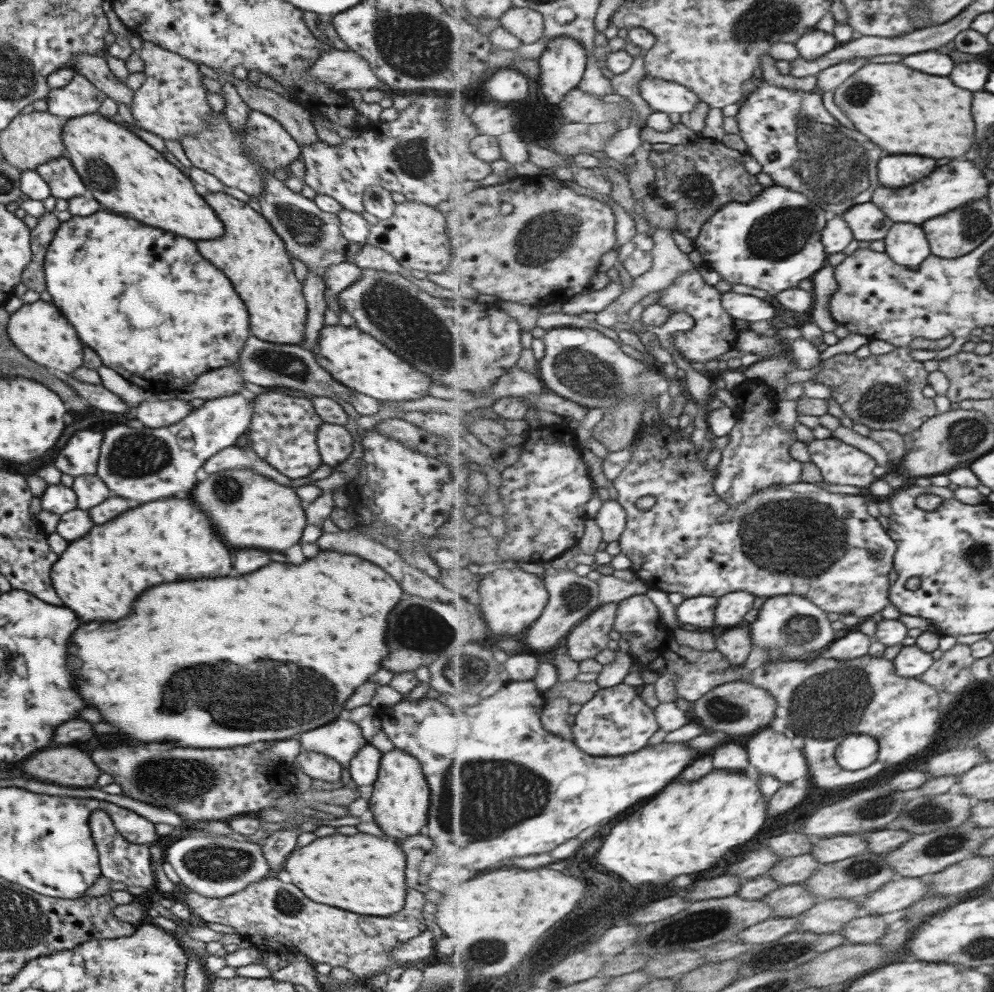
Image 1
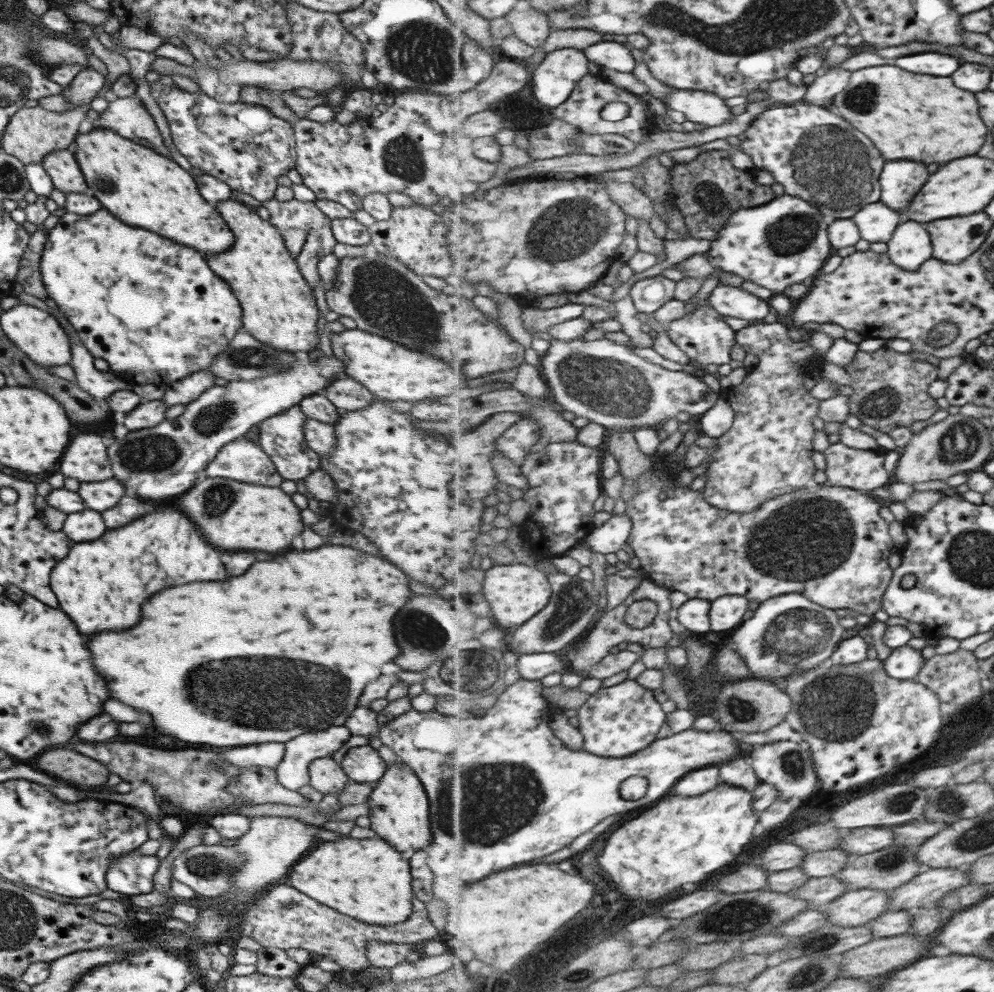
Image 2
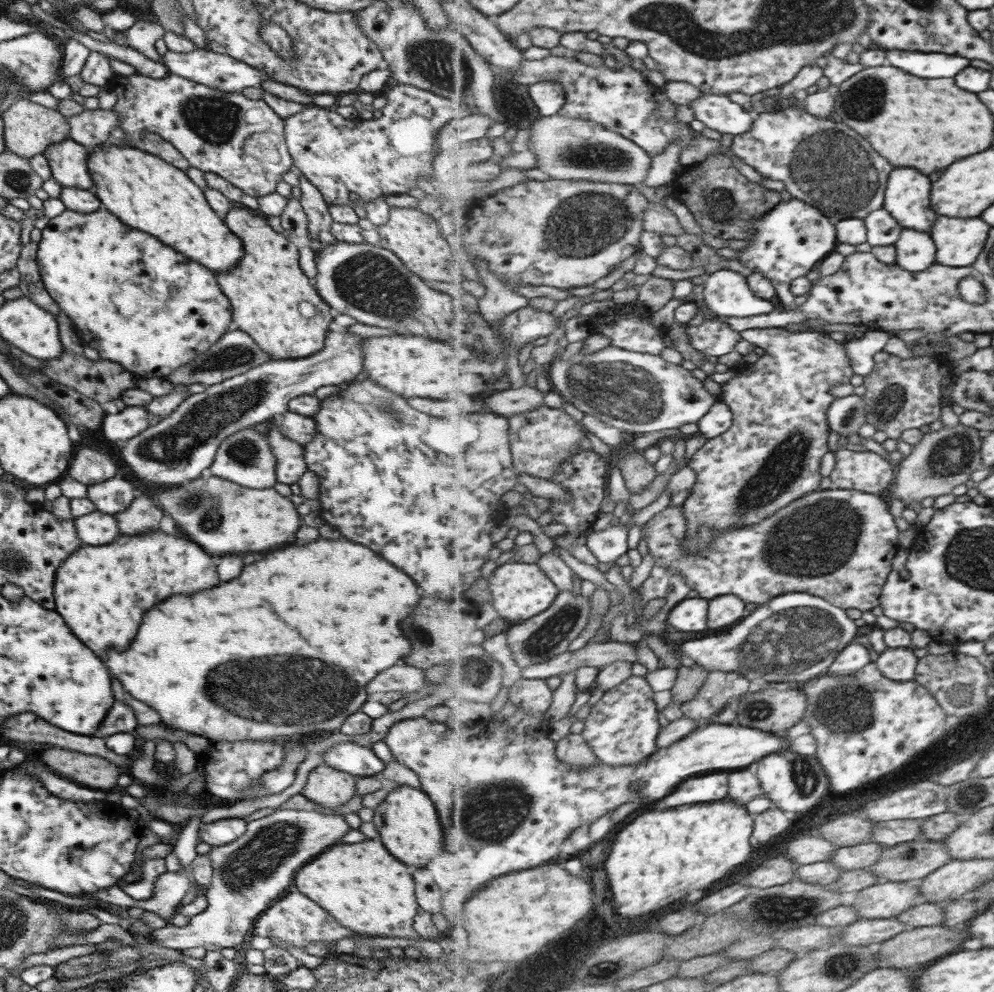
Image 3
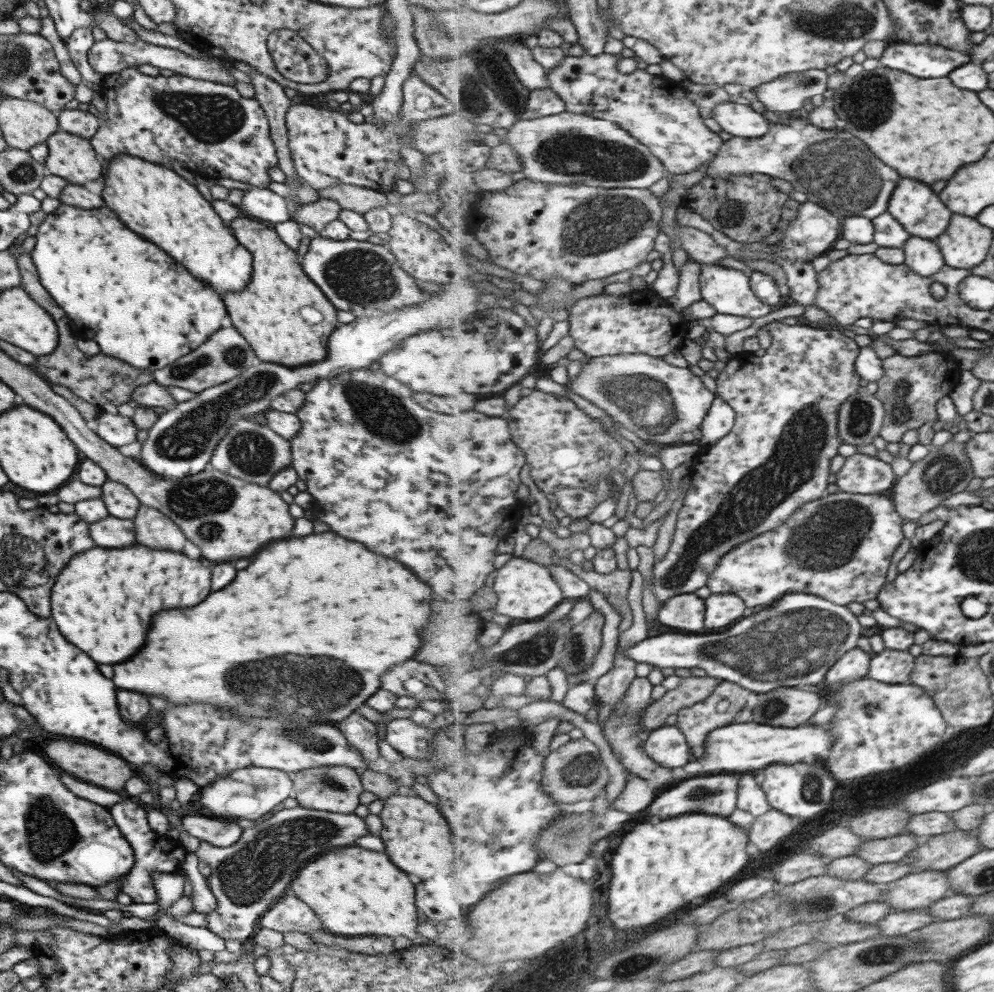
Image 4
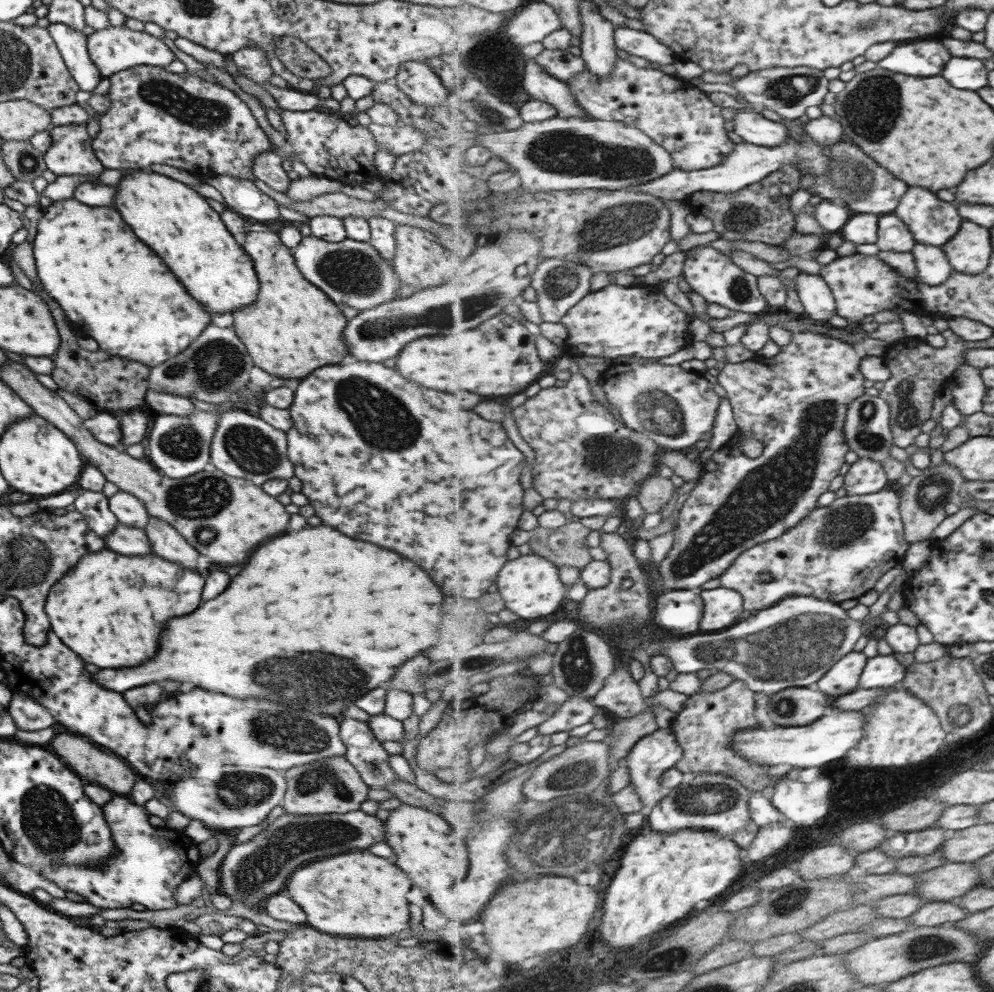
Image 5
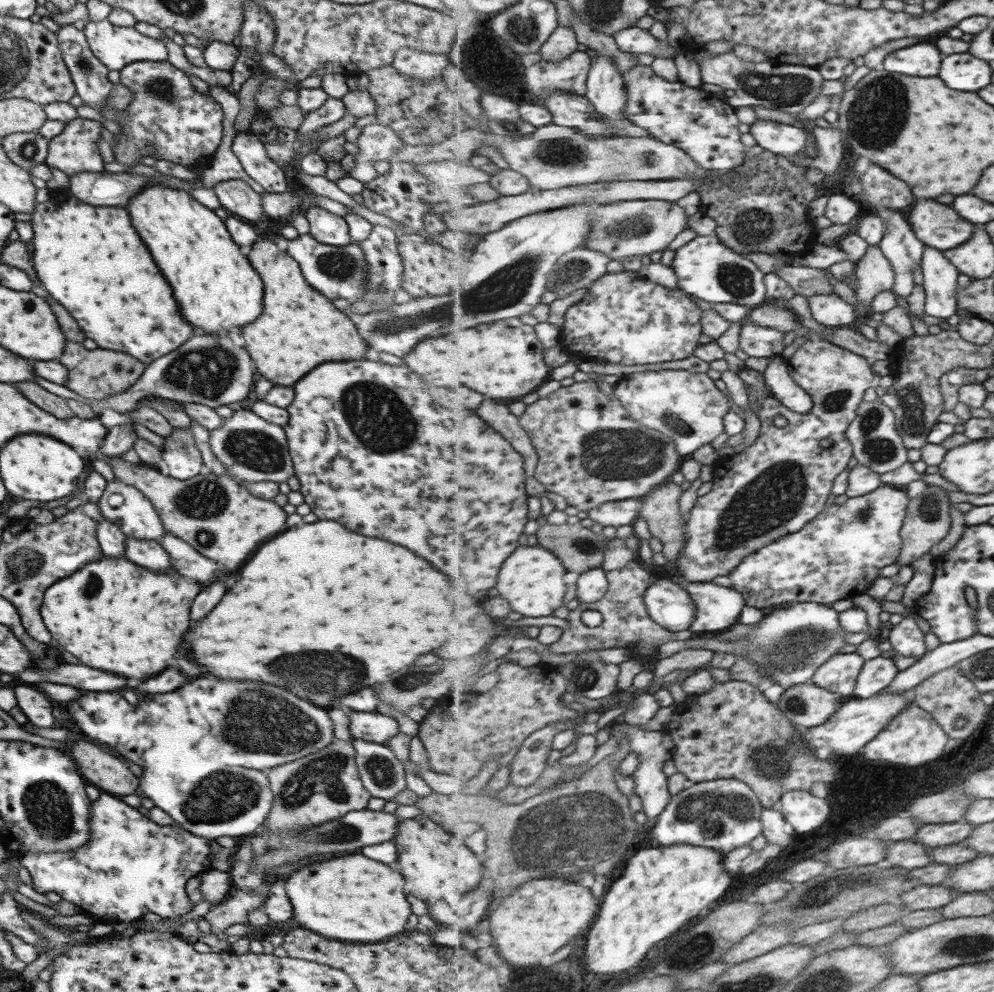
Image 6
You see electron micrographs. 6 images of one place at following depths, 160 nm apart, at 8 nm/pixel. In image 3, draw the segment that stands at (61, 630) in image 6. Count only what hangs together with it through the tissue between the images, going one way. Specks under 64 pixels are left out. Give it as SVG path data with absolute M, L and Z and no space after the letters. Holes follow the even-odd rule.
M147 532L137 536L117 536L113 542L103 546L81 545L60 564L52 584L55 596L55 612L61 614L67 628L97 656L103 656L107 648L125 650L137 632L141 616L153 604L165 600L171 594L189 594L217 586L219 578L211 558L193 542L179 534Z

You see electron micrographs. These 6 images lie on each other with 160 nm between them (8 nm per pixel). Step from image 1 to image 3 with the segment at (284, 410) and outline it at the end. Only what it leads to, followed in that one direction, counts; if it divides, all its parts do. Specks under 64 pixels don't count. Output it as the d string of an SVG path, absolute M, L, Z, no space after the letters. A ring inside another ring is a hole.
M276 421L272 422L266 438L276 460L274 470L276 482L289 485L297 483L300 476L306 471L302 445L286 439L279 432Z

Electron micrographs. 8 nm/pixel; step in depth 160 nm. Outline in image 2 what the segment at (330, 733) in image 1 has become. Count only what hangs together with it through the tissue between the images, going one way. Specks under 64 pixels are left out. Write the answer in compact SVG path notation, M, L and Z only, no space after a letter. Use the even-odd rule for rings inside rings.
M342 725L331 726L317 732L301 733L289 739L283 743L285 753L283 753L283 759L281 759L277 767L275 767L277 782L279 782L283 788L287 788L287 790L297 791L301 786L305 786L309 780L308 765L317 758L330 757L341 748L349 736L349 730Z

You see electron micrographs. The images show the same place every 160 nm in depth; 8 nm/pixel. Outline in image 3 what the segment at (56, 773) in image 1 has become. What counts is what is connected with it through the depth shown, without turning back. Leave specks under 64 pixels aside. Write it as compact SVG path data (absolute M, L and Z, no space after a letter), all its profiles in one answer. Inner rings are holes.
M51 748L43 750L41 760L61 776L85 786L91 784L91 788L111 788L117 778L117 768L99 756L83 756L79 752Z

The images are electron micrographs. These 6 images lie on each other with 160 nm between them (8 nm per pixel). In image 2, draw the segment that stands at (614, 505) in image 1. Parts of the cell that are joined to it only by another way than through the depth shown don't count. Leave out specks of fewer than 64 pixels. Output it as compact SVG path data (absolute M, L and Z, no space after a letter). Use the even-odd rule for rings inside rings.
M627 514L614 515L585 538L582 542L590 550L601 554L611 554L621 550L628 542L633 530L633 521Z

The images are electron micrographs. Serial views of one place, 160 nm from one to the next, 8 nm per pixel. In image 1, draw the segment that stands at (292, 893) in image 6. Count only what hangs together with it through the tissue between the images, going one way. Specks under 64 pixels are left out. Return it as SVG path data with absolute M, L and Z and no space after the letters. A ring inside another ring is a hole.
M371 834L325 836L293 850L284 870L309 900L365 916L391 916L403 908L405 856L389 840Z

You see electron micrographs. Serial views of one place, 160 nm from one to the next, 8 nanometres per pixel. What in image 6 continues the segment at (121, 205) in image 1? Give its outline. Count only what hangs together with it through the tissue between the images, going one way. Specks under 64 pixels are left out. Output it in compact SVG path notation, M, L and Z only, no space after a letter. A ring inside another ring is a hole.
M149 185L127 202L127 212L135 232L169 282L183 320L192 328L219 336L219 330L243 326L261 314L263 289L259 275L231 241L224 222L213 210L199 204L182 188Z

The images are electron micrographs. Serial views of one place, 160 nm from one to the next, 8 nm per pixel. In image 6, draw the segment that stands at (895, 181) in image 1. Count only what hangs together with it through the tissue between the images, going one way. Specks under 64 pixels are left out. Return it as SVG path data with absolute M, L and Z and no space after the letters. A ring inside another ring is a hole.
M917 200L909 221L916 236L926 246L943 252L968 243L975 232L975 224L967 222L951 206L935 200Z

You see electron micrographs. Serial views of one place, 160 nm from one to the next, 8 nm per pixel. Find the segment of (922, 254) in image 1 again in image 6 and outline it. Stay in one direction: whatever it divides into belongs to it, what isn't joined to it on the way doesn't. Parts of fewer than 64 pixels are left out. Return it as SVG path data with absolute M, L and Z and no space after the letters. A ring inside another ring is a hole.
M927 245L923 254L923 274L926 290L925 312L937 318L955 316L959 308L956 297L957 278L961 276L959 270L944 255L943 251Z

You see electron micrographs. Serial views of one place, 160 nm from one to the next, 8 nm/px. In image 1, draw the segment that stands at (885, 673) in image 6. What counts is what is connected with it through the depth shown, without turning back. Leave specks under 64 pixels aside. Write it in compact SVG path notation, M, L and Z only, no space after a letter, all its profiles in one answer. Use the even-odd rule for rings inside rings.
M916 644L903 646L893 659L896 665L896 673L899 676L912 679L920 678L936 661L930 652L925 652Z

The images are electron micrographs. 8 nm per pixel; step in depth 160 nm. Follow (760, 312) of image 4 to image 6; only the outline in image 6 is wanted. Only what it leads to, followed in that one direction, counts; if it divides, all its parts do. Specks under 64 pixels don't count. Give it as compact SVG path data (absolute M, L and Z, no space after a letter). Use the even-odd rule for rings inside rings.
M716 234L697 236L675 255L672 267L677 274L678 287L683 292L713 304L730 302L756 308L768 302L766 275L755 262L729 249Z

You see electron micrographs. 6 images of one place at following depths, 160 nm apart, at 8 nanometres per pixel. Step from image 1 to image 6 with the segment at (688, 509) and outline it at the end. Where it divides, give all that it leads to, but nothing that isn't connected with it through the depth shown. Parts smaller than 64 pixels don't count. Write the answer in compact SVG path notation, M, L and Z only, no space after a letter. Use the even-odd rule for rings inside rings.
M883 484L869 495L849 497L845 503L833 504L799 532L785 535L775 543L746 556L744 562L730 572L732 587L744 593L748 606L758 609L805 602L830 605L837 600L865 594L880 577L881 568L896 564L900 559L902 527L908 516L909 503L907 492L902 492L897 486Z

